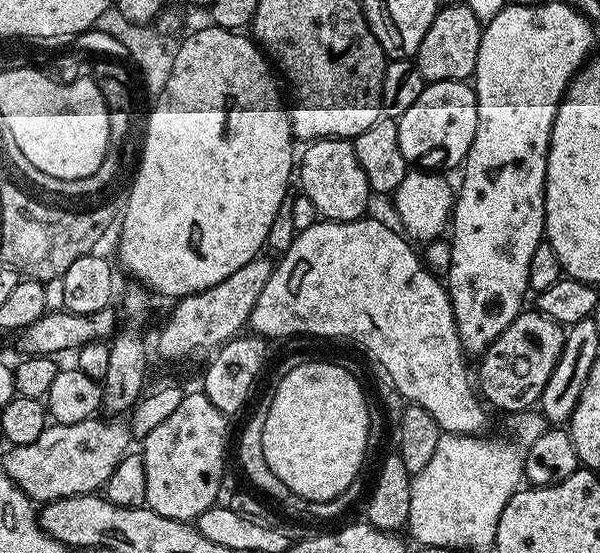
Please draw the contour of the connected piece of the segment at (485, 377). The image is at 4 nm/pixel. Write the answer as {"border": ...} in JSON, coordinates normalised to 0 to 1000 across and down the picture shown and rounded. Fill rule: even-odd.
{"border":[[[868,561],[860,577],[850,580],[850,588],[843,588],[843,595],[837,595],[837,602],[830,602],[823,618],[798,644],[798,712],[842,747],[892,738],[900,727],[903,703],[910,703],[910,689],[917,689],[917,675],[923,675],[923,660],[930,660],[942,604],[935,586],[925,584],[903,564]]]}

